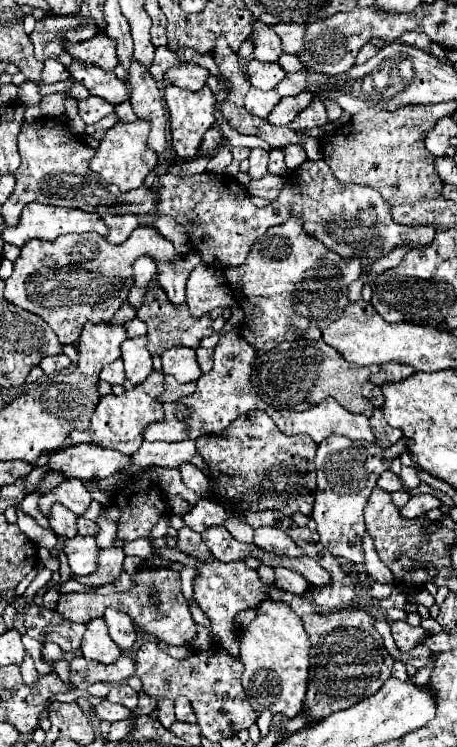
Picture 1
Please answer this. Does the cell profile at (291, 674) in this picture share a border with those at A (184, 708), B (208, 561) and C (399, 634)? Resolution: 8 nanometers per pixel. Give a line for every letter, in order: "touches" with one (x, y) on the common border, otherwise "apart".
A: apart
B: touches (238, 642)
C: apart

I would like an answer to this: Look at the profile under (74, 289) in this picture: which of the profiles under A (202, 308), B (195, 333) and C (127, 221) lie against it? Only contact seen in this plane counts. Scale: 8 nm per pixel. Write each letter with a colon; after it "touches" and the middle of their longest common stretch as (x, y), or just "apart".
A: touches (185, 287)
B: touches (168, 297)
C: touches (123, 240)

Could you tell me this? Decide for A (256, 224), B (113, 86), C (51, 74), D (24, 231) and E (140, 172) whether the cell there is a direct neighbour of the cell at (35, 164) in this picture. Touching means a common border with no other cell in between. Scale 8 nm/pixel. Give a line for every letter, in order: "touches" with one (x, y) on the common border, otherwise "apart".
A: touches (155, 200)
B: apart
C: apart
D: touches (53, 205)
E: touches (106, 181)

